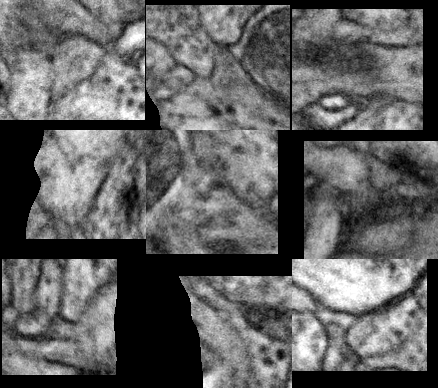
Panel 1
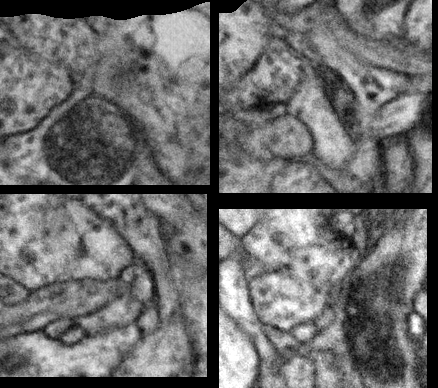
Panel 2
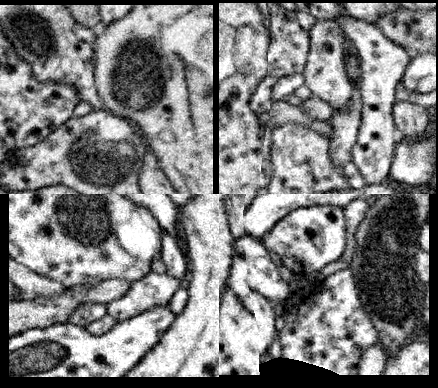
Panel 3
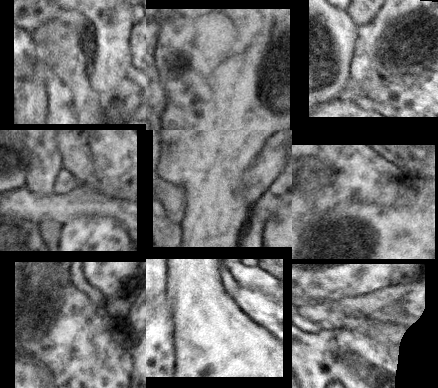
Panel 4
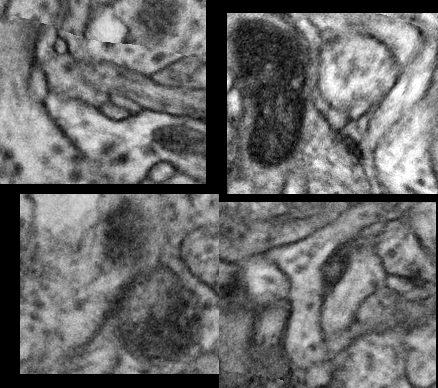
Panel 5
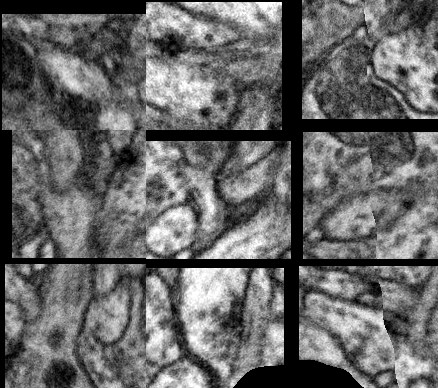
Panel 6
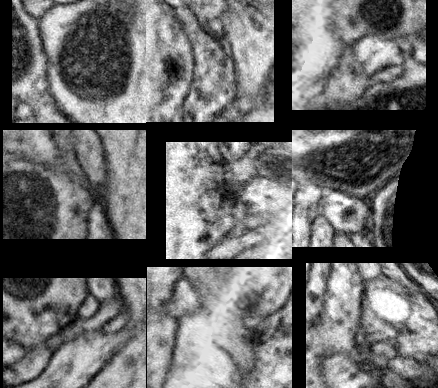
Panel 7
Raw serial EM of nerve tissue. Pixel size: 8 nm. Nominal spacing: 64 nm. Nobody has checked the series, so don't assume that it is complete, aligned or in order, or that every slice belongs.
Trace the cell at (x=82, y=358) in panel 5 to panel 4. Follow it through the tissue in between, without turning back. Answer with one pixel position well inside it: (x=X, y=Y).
(x=266, y=167)

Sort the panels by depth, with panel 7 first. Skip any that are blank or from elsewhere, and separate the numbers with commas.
7, 4, 3, 5, 2, 1, 6

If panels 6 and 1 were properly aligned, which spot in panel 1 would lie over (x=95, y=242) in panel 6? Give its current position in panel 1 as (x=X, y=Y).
(x=315, y=58)

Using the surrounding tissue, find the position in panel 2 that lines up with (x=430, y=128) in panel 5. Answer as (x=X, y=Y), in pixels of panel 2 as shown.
(x=200, y=310)

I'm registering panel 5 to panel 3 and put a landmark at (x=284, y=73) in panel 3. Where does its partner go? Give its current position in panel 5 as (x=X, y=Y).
(x=404, y=273)

